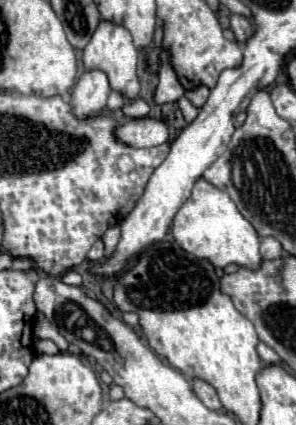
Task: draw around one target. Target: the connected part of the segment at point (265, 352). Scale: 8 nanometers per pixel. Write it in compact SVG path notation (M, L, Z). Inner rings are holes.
M258 342L256 352L258 352L258 356L260 356L266 364L280 364L280 356L278 356L270 346L266 346L264 342Z

